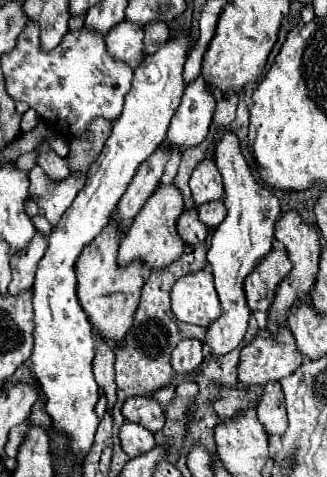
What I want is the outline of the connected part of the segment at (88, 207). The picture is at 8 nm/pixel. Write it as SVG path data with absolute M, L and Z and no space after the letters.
M177 37L167 41L157 53L149 55L137 69L133 77L133 87L125 95L123 115L115 121L109 139L95 163L89 167L87 183L77 193L71 207L63 213L59 223L47 237L47 251L39 261L35 285L33 285L33 323L35 323L35 347L31 355L33 373L39 379L47 395L47 413L53 417L57 431L71 437L71 453L67 461L83 461L85 453L93 443L99 419L95 415L95 403L99 399L93 377L93 357L95 357L95 337L87 315L79 307L77 299L77 279L75 263L79 253L95 241L97 235L109 225L117 203L125 189L129 187L137 167L159 147L167 135L171 115L179 107L183 95L183 63L187 59L187 37Z

